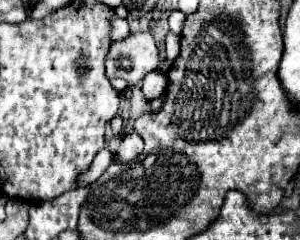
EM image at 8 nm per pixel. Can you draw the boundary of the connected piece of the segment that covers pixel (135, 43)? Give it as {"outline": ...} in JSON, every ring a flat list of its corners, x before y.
{"outline":[[150,31,132,33,126,39,114,41,106,55,106,77,122,77,128,83,140,83,146,73,162,69,168,71,170,63,160,59,158,47]]}

